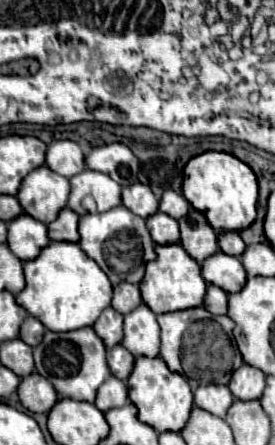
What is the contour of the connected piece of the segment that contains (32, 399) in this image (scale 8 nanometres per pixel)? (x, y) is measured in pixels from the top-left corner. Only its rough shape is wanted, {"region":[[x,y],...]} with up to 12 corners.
{"region":[[38,372],[20,380],[18,396],[30,412],[48,412],[58,400]]}

